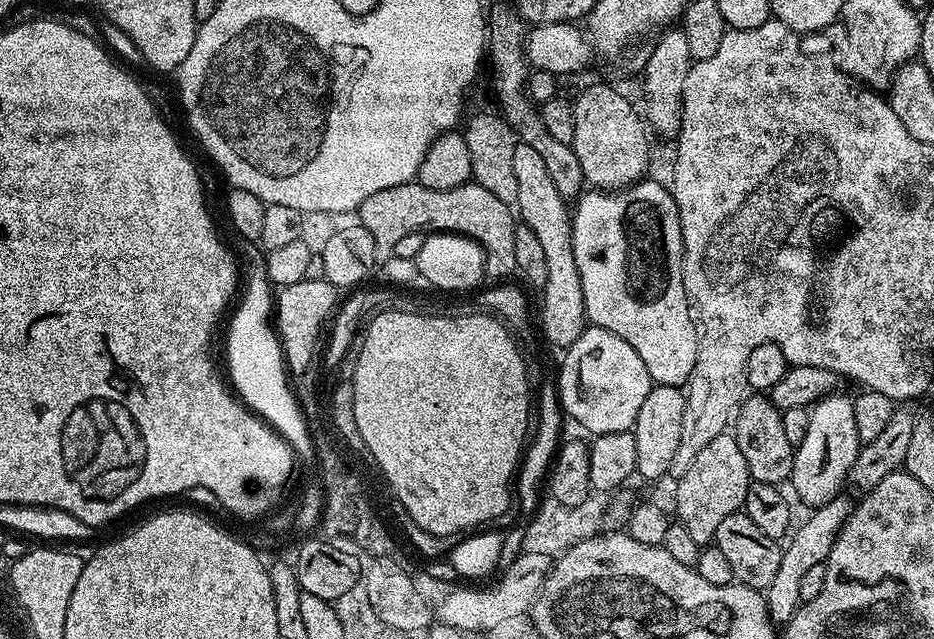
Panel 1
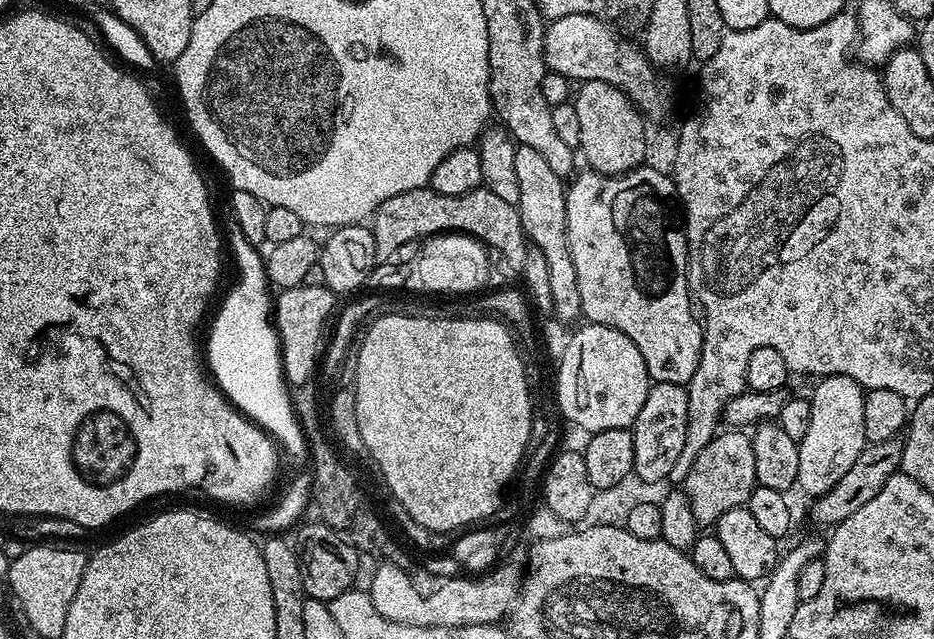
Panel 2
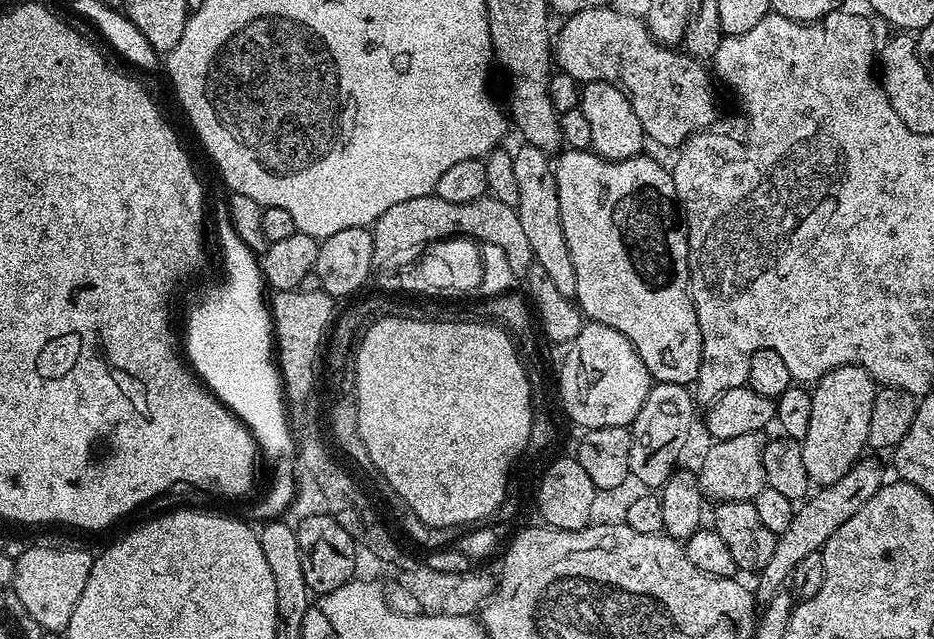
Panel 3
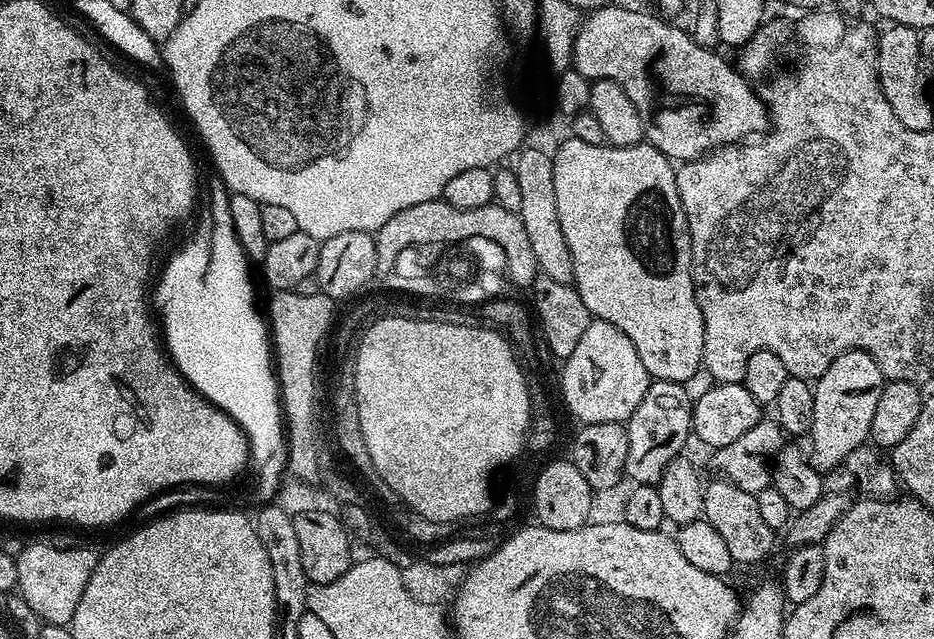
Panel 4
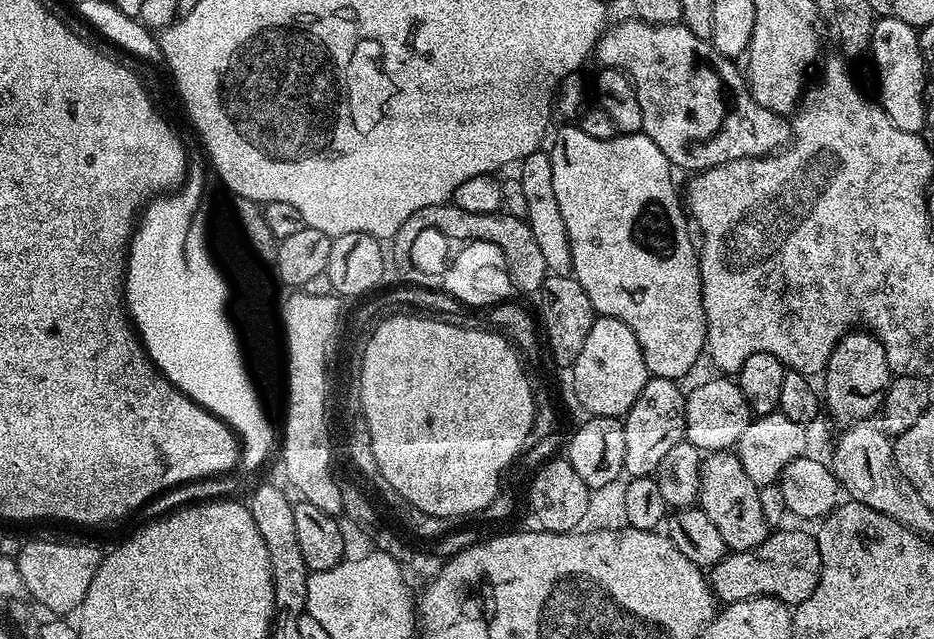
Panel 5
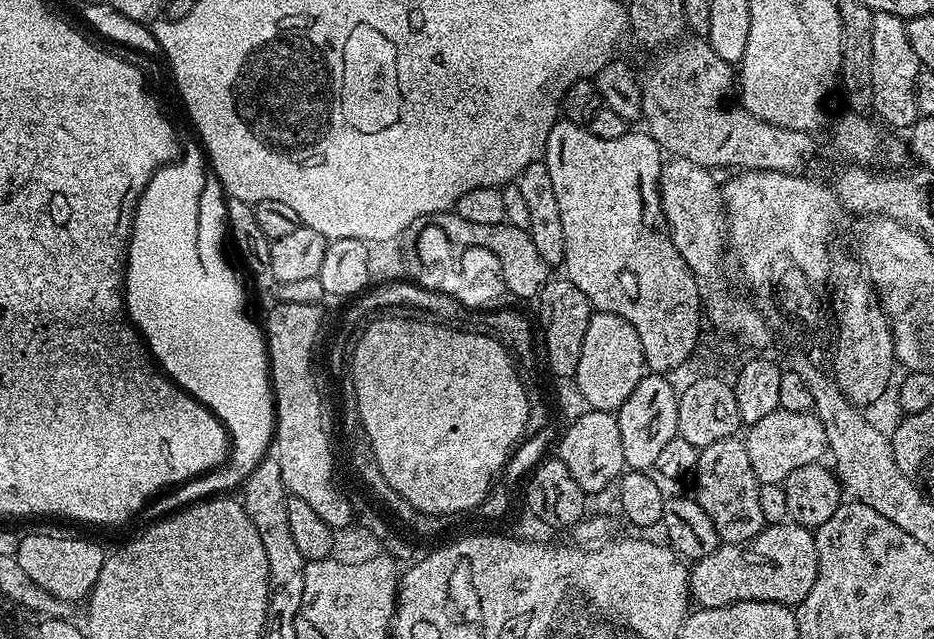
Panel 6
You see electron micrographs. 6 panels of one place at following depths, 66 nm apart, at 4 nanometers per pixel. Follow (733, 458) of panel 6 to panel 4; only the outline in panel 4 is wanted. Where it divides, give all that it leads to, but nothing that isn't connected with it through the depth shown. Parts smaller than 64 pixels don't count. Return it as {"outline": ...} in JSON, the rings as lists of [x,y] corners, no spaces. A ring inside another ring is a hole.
{"outline":[[[709,479],[704,486],[703,519],[708,520],[714,530],[718,530],[718,535],[725,540],[726,547],[730,550],[730,558],[737,565],[756,564],[759,560],[766,559],[776,544],[777,533],[766,526],[755,495],[734,486],[729,480],[715,479]]]}

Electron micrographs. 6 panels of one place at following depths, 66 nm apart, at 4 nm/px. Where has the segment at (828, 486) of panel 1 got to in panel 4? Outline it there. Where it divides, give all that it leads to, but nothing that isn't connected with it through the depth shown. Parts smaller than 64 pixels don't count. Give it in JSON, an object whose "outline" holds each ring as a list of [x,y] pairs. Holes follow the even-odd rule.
{"outline":[[[851,348],[846,354],[834,358],[830,366],[815,381],[814,422],[810,433],[812,465],[828,474],[831,468],[845,463],[848,455],[869,439],[870,422],[874,422],[874,409],[886,381],[878,362],[870,354]]]}

